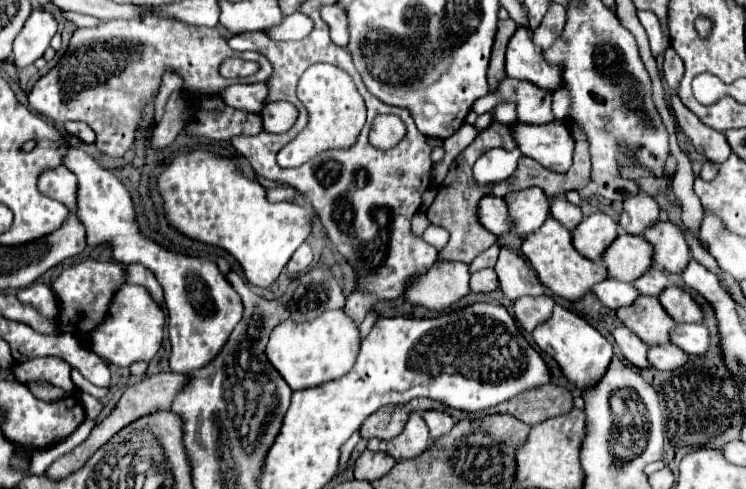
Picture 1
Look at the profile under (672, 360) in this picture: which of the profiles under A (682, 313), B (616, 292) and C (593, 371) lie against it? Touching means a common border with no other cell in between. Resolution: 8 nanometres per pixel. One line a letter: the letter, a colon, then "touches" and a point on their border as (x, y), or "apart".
A: apart
B: apart
C: apart

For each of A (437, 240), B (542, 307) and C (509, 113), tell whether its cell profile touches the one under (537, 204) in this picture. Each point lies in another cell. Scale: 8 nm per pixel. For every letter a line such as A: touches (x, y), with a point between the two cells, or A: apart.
A: apart
B: apart
C: apart

